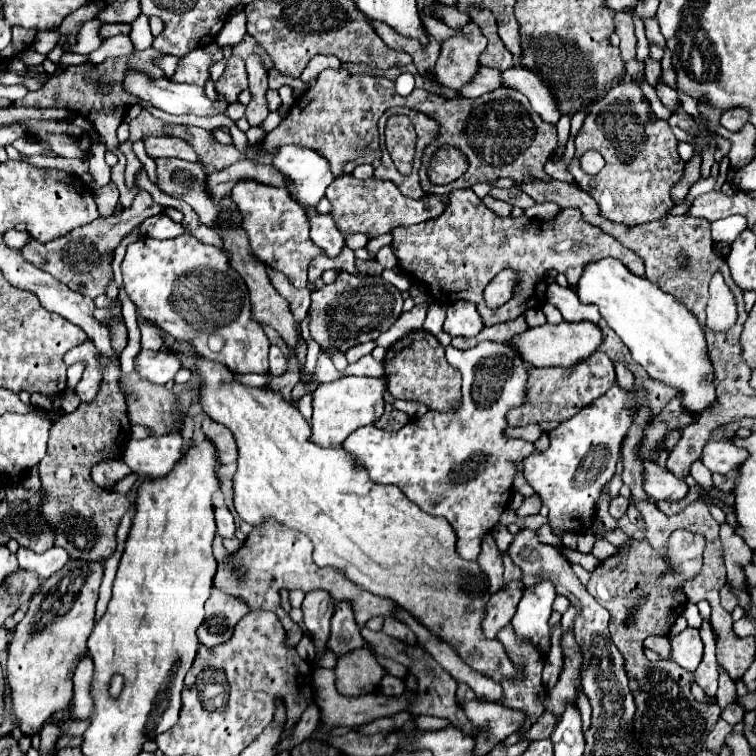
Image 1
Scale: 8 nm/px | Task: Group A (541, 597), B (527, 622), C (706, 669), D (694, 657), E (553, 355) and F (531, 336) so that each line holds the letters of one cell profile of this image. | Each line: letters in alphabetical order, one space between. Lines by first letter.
A B
C
D
E F

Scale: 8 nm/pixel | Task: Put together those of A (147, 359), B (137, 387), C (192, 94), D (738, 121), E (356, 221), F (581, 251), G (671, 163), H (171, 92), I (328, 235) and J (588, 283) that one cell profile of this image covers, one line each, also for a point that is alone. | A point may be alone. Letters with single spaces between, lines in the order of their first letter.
A
B
C H
D
E
F
G
I
J

